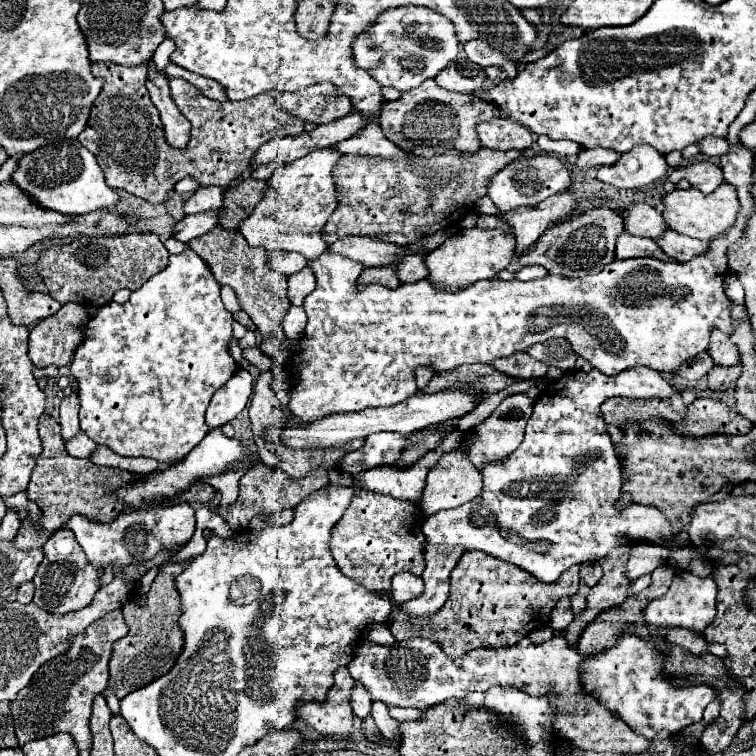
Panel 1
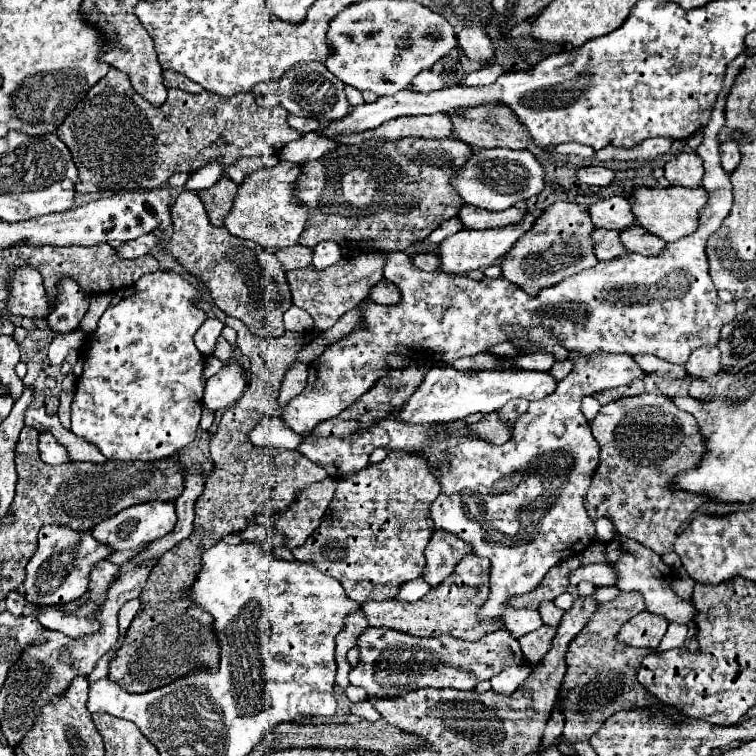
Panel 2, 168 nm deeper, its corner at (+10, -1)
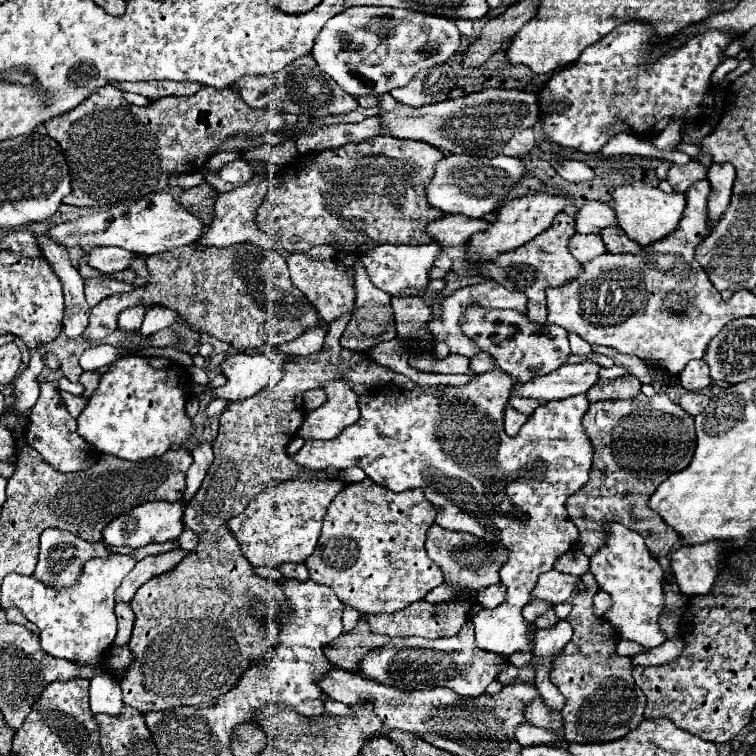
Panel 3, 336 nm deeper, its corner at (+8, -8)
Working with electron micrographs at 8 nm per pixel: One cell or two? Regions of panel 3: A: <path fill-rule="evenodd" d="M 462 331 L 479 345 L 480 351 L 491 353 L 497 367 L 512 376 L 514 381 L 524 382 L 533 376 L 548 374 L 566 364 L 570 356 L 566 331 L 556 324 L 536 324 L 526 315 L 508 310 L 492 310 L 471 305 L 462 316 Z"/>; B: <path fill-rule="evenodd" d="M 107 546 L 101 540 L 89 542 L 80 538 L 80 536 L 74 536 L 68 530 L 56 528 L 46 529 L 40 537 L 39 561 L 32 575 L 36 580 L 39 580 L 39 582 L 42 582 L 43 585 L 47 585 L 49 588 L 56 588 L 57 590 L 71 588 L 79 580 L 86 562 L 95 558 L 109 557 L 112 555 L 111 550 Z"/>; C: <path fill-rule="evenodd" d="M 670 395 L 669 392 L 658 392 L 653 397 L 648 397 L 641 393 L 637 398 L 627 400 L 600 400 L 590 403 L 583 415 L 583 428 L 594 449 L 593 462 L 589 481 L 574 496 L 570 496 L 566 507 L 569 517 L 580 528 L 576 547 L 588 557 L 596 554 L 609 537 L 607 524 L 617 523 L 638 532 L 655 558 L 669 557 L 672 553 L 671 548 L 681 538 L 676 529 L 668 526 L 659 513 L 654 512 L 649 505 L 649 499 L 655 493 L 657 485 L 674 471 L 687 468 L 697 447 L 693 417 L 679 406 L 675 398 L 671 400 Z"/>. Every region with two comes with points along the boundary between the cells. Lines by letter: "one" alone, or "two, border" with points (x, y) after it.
A: one
B: one
C: one

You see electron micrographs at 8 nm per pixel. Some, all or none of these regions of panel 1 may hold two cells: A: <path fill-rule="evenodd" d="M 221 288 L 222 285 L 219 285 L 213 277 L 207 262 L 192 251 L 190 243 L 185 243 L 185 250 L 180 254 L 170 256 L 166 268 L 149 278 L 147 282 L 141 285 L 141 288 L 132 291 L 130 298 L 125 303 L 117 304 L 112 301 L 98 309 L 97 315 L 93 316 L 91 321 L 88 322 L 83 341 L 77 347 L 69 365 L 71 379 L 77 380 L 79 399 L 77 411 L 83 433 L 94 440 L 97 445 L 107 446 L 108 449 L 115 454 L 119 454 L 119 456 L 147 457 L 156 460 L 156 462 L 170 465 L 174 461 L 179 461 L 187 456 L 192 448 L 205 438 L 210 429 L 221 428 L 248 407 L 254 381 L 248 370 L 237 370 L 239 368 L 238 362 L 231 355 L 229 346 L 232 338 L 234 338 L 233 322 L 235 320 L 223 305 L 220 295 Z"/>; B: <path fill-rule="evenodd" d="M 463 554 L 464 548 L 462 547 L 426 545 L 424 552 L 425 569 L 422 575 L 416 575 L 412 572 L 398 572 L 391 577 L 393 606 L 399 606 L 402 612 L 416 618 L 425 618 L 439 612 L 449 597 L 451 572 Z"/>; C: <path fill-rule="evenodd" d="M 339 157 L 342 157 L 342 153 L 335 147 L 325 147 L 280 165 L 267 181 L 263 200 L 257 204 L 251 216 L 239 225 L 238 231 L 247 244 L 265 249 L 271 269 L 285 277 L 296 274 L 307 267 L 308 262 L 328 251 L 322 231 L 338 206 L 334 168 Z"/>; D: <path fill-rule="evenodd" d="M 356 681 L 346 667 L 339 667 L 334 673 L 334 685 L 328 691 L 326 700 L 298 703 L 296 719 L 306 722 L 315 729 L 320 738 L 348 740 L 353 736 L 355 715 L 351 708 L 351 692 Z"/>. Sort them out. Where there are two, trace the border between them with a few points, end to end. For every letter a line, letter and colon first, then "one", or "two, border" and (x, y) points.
A: two, border (236, 369), (234, 374), (210, 397), (204, 411), (204, 421), (210, 428)
B: two, border (422, 575), (423, 588), (420, 594), (411, 597), (399, 606)
C: two, border (267, 251), (274, 249), (296, 251), (308, 261)
D: one

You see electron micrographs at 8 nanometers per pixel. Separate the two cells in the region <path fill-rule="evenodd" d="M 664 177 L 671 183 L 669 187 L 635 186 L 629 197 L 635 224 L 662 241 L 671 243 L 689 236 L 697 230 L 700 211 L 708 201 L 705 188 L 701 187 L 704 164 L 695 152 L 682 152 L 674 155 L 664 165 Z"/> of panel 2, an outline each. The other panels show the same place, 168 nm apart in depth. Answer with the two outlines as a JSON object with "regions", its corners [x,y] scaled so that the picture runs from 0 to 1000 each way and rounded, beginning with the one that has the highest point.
{"regions":[[[[902,201],[892,205],[878,218],[878,234],[888,246],[922,249],[930,238],[931,217],[919,201]]],[[[840,246],[832,261],[840,296],[876,319],[888,321],[911,312],[922,304],[926,279],[937,266],[933,249],[907,249],[901,246],[856,247]]]]}

